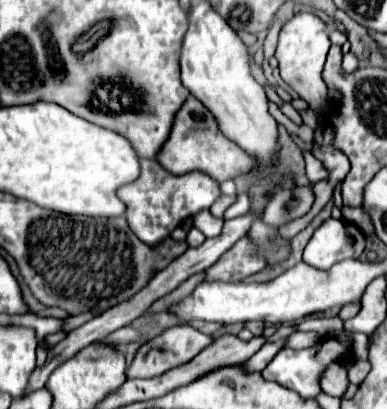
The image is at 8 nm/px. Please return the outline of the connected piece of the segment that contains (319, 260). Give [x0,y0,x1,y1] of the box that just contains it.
[303,218,365,270]

